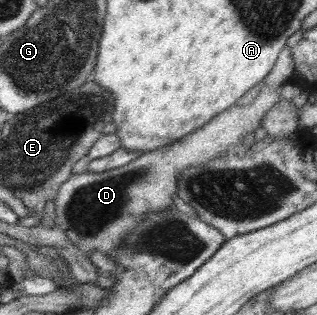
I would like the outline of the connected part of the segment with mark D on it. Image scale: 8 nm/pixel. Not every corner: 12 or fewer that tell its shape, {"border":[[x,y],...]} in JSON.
{"border":[[280,99],[218,112],[168,150],[71,174],[54,224],[104,256],[145,213],[175,206],[176,176],[225,154]]}

